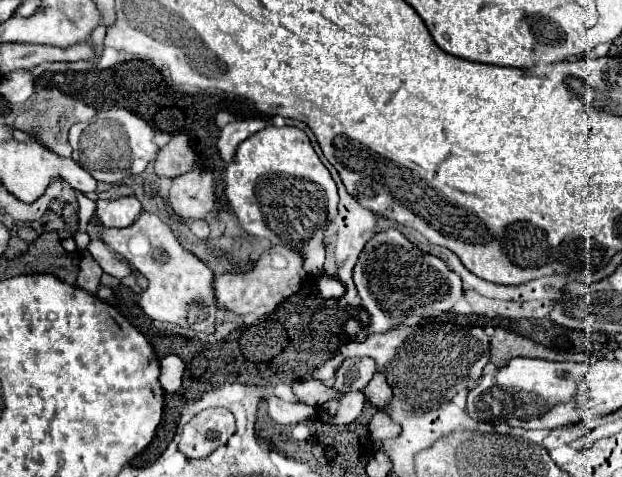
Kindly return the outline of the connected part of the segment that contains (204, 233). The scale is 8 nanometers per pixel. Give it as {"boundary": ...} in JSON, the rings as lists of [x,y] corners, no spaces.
{"boundary":[[[197,219],[191,223],[191,233],[197,237],[197,239],[207,239],[209,237],[209,225],[205,219]]]}

